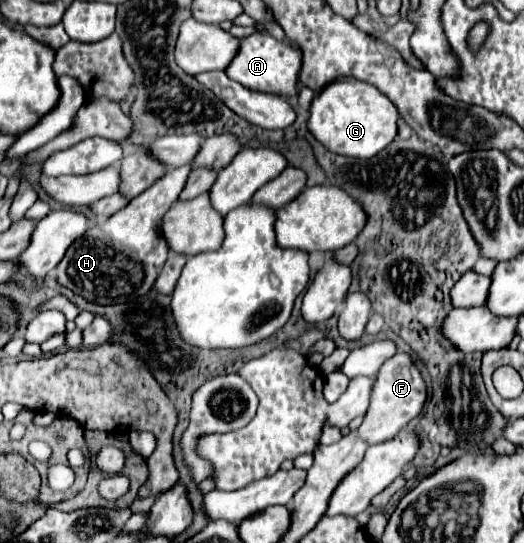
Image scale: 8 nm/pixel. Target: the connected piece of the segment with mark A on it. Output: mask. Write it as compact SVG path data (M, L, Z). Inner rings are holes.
M253 33L253 35L243 39L239 55L227 67L227 75L231 75L233 81L241 83L247 89L291 99L291 97L297 97L297 91L299 91L297 89L297 81L299 81L301 61L303 61L301 47L293 47L289 43L277 41L271 35Z

